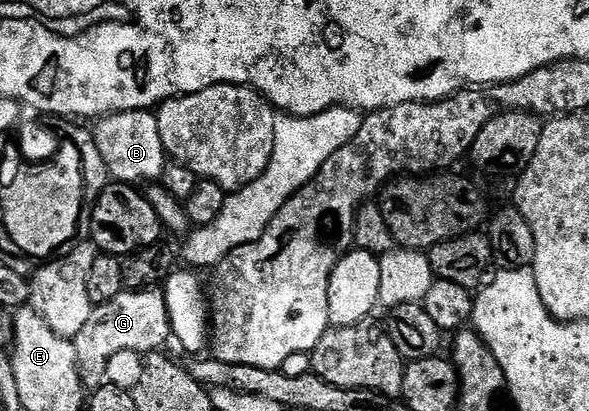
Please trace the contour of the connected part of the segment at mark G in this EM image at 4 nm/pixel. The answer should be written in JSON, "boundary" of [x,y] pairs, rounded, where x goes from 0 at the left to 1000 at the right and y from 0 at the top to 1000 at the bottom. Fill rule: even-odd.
{"boundary":[[[272,701],[251,708],[209,706],[188,732],[163,740],[154,771],[148,776],[129,822],[131,886],[136,898],[138,932],[146,949],[160,951],[177,939],[182,881],[197,859],[233,854],[241,864],[268,856],[285,825],[292,822],[282,723]]]}

